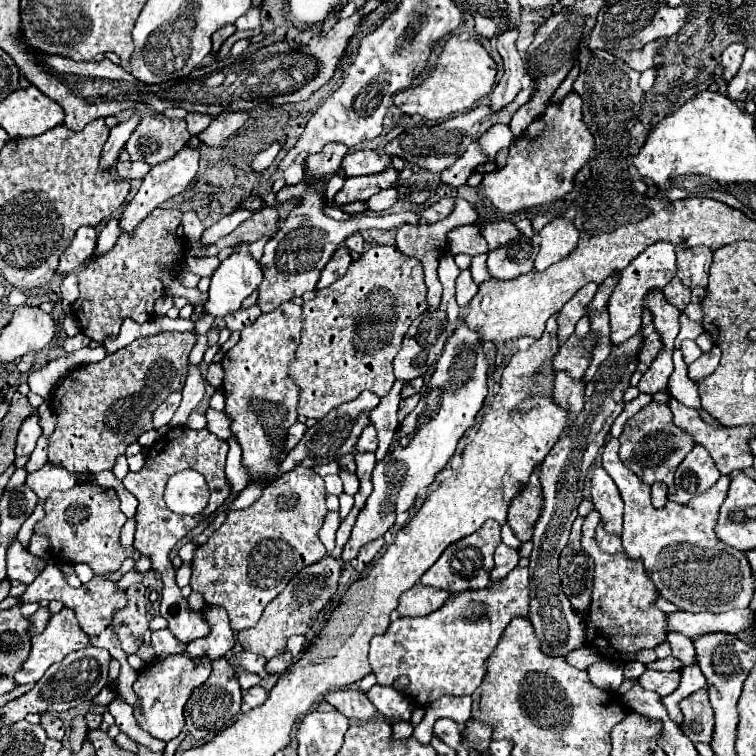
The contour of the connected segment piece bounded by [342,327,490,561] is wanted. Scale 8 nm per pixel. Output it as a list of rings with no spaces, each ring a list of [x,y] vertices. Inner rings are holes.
[[[456,327],[446,341],[444,353],[426,385],[426,391],[416,409],[398,425],[394,441],[382,463],[374,467],[374,491],[370,493],[364,509],[360,511],[352,535],[342,551],[342,561],[352,561],[360,547],[368,541],[382,537],[396,521],[396,515],[408,511],[420,489],[426,489],[438,471],[446,467],[456,451],[460,437],[474,423],[476,413],[488,395],[488,359],[482,349],[480,333],[468,327]],[[426,419],[426,421],[422,421]]]

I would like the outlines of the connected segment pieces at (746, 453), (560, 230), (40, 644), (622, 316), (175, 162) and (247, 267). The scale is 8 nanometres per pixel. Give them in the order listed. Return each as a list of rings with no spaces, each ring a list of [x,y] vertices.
[[[670,399],[668,405],[670,405],[672,413],[674,413],[674,423],[676,423],[680,429],[688,431],[688,433],[694,437],[696,443],[704,445],[704,447],[710,451],[710,455],[712,455],[712,459],[716,461],[716,467],[718,467],[718,471],[720,471],[722,475],[732,475],[732,471],[742,471],[742,469],[752,467],[752,463],[754,463],[754,455],[752,455],[752,451],[750,451],[752,427],[748,427],[748,425],[738,425],[738,427],[708,425],[708,423],[702,421],[702,417],[700,417],[700,413],[698,413],[696,409],[690,409],[690,407],[686,407],[686,405],[680,405],[676,399]]]
[[[564,217],[550,221],[538,235],[542,237],[540,253],[534,261],[534,267],[538,271],[544,271],[556,261],[568,257],[568,253],[576,247],[576,241],[578,241],[578,229]]]
[[[62,609],[48,623],[48,629],[32,637],[32,651],[24,661],[22,669],[14,675],[16,685],[38,681],[52,663],[62,661],[68,653],[88,647],[88,637],[80,629],[74,611]]]
[[[660,241],[656,245],[650,245],[644,253],[640,253],[626,269],[620,271],[618,275],[618,285],[612,291],[612,297],[608,301],[608,311],[610,311],[610,339],[614,345],[624,343],[628,337],[640,331],[642,327],[642,313],[644,313],[644,299],[648,297],[650,291],[654,289],[664,289],[672,279],[676,277],[676,251],[674,245],[668,245],[666,241]]]
[[[182,147],[172,159],[164,161],[164,163],[158,163],[156,167],[150,169],[150,173],[144,177],[142,181],[142,187],[138,189],[138,193],[134,195],[134,199],[126,205],[124,209],[124,215],[120,219],[120,227],[124,229],[124,233],[130,233],[140,221],[144,221],[148,217],[148,213],[152,213],[160,203],[180,195],[188,183],[196,177],[196,171],[198,171],[198,161],[200,161],[200,149],[192,149],[192,147]]]
[[[238,243],[234,247],[234,253],[224,259],[212,275],[206,311],[214,317],[234,313],[260,283],[260,263],[250,255],[248,243]]]

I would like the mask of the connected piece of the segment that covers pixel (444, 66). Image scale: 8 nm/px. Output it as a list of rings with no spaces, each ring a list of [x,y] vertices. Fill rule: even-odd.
[[[452,35],[446,41],[446,47],[440,55],[438,69],[434,69],[432,75],[428,75],[420,85],[396,93],[394,105],[406,115],[420,115],[430,121],[442,121],[454,113],[470,109],[480,99],[484,99],[496,83],[496,73],[498,73],[496,61],[488,55],[488,51],[478,41],[472,39],[462,41],[456,35]]]

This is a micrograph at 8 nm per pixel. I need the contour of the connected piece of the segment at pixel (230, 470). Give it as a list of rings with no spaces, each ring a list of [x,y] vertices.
[[[234,437],[228,439],[227,442],[229,443],[229,451],[226,458],[225,473],[228,475],[228,481],[232,481],[232,493],[240,493],[250,483],[250,477],[248,477],[246,469],[242,467],[240,445]]]

